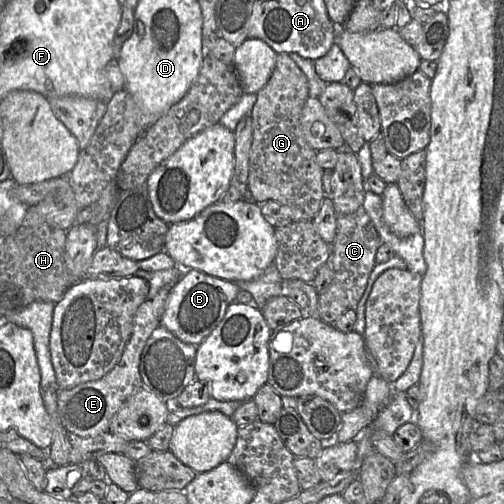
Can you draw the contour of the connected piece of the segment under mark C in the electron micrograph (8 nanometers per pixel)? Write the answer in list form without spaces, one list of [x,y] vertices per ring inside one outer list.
[[[363,206],[352,214],[337,214],[336,236],[329,263],[334,279],[344,288],[350,308],[354,310],[366,289],[369,276],[376,265],[377,250],[382,244],[383,241]]]

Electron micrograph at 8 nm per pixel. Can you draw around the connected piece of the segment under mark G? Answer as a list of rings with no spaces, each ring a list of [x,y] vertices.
[[[277,54],[275,68],[267,84],[257,93],[257,100],[249,114],[253,139],[249,155],[247,188],[251,199],[256,203],[274,200],[290,207],[293,212],[293,222],[312,220],[326,195],[322,183],[324,169],[316,161],[318,151],[307,142],[301,124],[302,110],[310,97],[308,79],[289,54]]]

